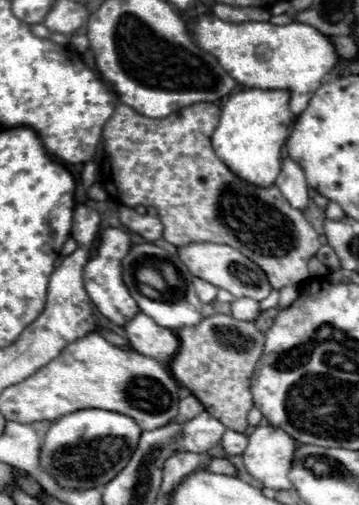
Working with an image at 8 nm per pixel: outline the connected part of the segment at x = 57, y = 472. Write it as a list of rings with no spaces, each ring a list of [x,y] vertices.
[[[80,409],[76,413],[68,413],[52,423],[48,429],[48,441],[44,435],[44,443],[40,449],[40,465],[56,479],[60,487],[66,489],[92,489],[102,487],[124,465],[130,461],[142,429],[132,421],[132,417],[124,417],[122,413],[108,413],[102,409]]]

